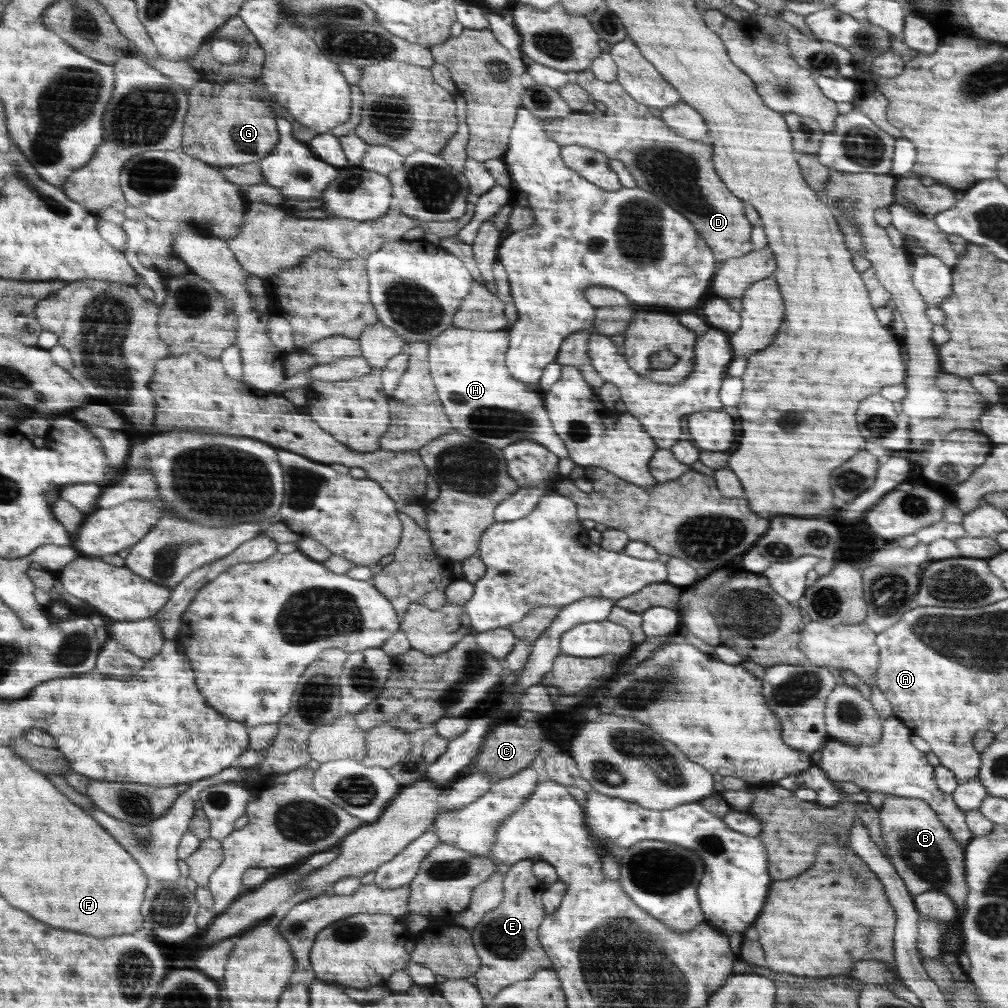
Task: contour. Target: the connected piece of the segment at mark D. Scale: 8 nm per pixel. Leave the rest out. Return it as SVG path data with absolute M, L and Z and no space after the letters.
M590 69L578 71L576 82L585 88L592 98L606 106L606 111L598 116L574 114L562 120L541 121L546 136L561 147L579 144L600 150L611 159L621 160L638 187L654 193L654 196L666 200L670 208L678 208L684 216L690 216L696 231L706 240L715 252L718 262L740 258L752 252L750 242L751 224L746 216L746 204L741 197L732 196L716 166L712 164L712 146L704 142L694 142L680 136L669 128L661 117L648 111L625 91L624 85L616 81L598 80Z

